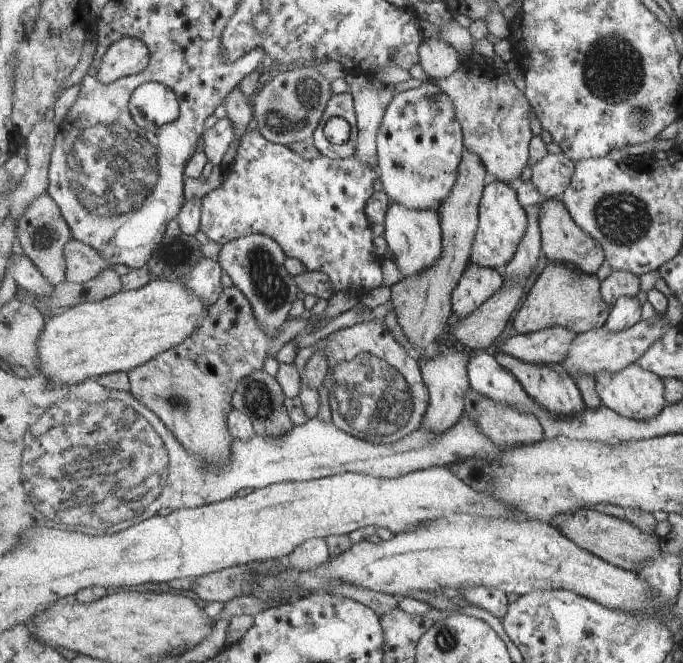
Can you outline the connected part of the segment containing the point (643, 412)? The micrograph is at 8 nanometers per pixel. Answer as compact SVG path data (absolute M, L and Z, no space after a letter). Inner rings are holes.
M633 364L622 372L601 372L596 377L596 390L603 405L613 412L633 420L651 420L666 408L666 386L663 379L639 364Z

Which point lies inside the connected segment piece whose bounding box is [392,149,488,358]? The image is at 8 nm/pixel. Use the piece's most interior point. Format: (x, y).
(423, 304)

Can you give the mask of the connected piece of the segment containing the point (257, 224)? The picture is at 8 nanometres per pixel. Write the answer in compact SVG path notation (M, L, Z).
M258 129L243 136L236 164L226 168L226 177L204 199L201 231L208 239L224 245L254 233L267 235L279 242L287 257L299 258L308 271L327 274L337 291L354 290L360 295L382 288L382 262L366 214L367 204L375 194L375 180L380 179L378 164L371 166L355 157L332 160L324 155L305 160L291 147L270 142Z

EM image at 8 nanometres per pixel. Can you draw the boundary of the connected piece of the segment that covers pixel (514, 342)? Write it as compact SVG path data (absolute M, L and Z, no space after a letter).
M555 326L533 334L517 334L498 350L529 364L559 364L567 358L577 336L569 328Z

